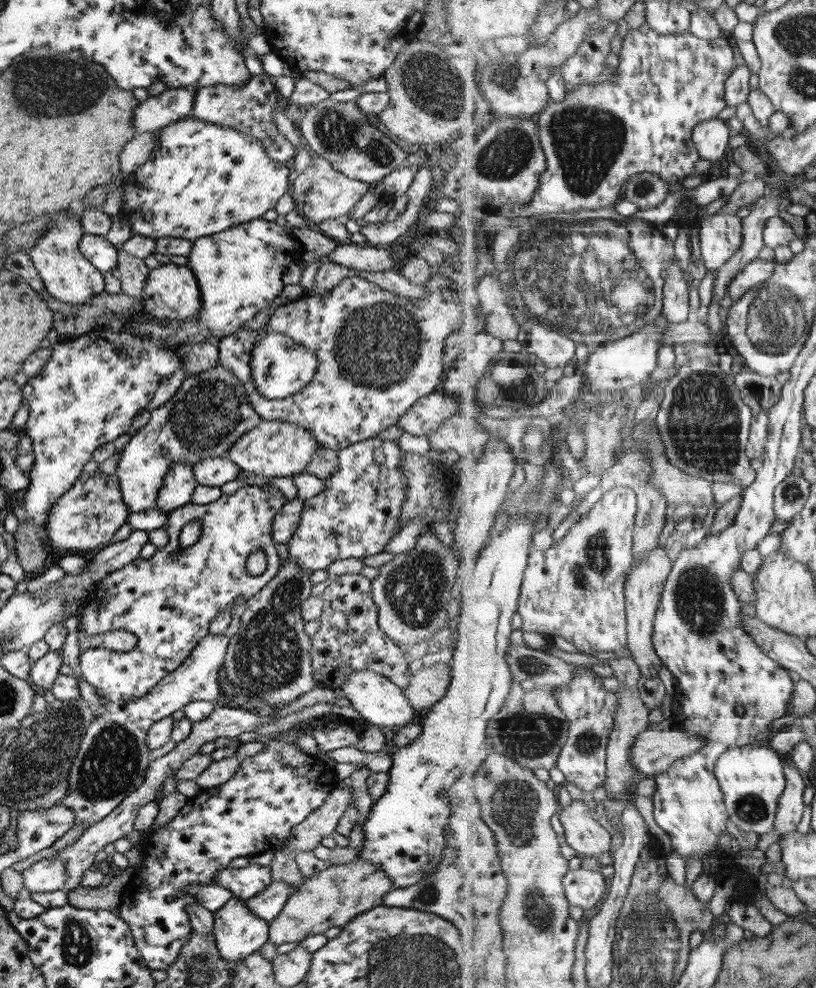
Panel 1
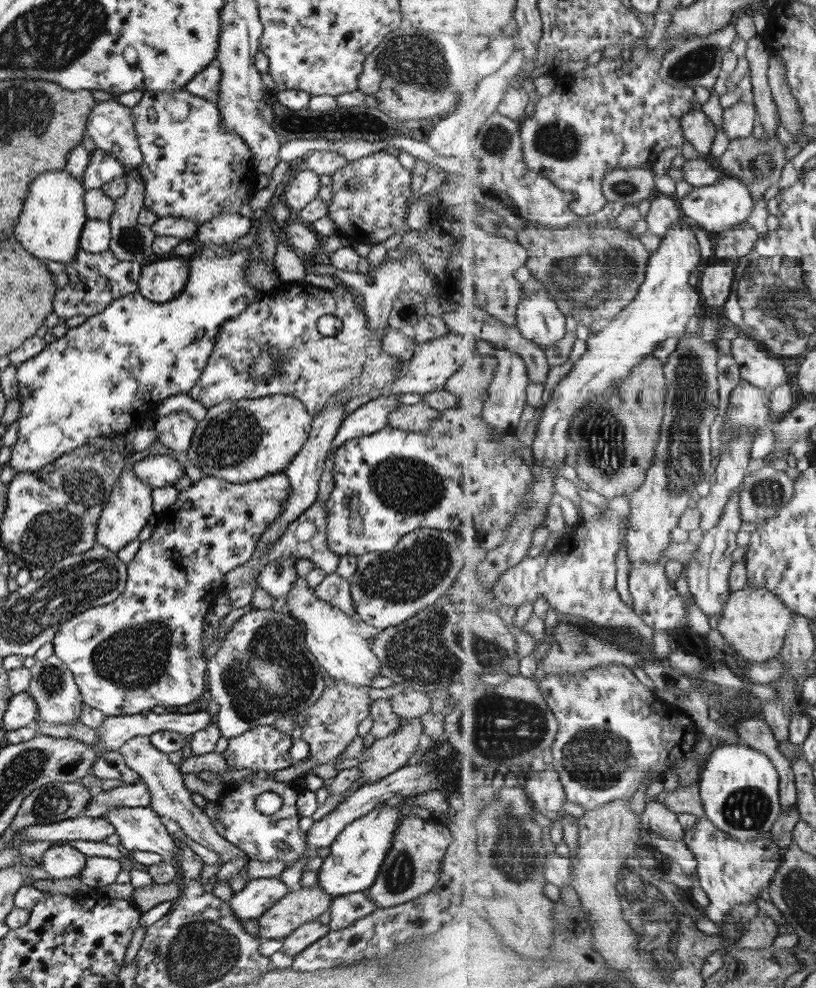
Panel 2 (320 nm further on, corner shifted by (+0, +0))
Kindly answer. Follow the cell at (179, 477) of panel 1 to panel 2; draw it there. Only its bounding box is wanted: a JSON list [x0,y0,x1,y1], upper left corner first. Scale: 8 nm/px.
[154,411,196,452]

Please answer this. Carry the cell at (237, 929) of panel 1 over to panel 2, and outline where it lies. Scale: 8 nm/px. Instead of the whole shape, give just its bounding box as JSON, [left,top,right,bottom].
[227,878,289,922]

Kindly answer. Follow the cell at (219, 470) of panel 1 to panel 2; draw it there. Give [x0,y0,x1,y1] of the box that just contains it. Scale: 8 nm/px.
[129,455,184,489]

